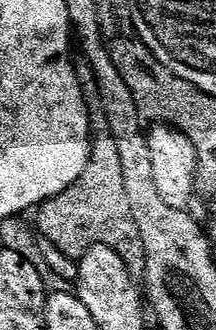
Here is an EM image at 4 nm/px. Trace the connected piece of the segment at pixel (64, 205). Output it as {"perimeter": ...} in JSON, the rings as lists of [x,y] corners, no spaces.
{"perimeter":[[[84,57],[78,58],[75,66],[77,84],[81,86],[85,109],[91,116],[89,160],[79,181],[36,208],[35,227],[41,239],[51,241],[59,253],[74,261],[80,260],[83,252],[95,245],[115,249],[115,253],[123,257],[134,280],[141,281],[145,278],[145,268],[141,265],[141,257],[145,254],[143,237],[139,237],[139,225],[135,225],[131,204],[127,202],[127,188],[123,186],[123,168],[119,162],[119,145],[115,145],[115,137],[111,137],[107,117],[103,114],[103,101],[93,66]]]}

